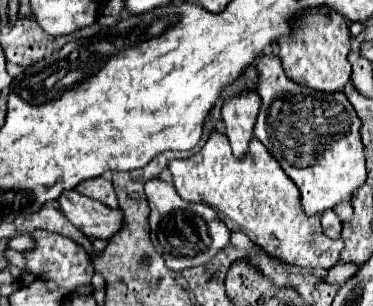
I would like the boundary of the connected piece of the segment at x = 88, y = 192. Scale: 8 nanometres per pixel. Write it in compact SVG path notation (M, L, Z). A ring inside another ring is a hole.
M99 176L99 178L93 178L93 180L85 180L81 184L77 184L77 190L93 200L99 200L103 204L107 204L109 208L119 208L117 204L117 196L113 192L113 186L111 186L111 180Z

